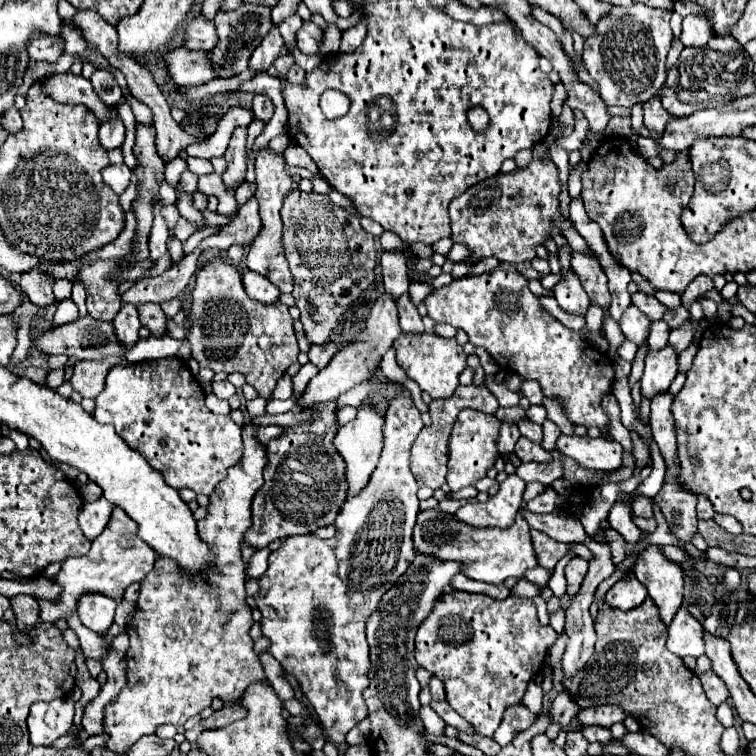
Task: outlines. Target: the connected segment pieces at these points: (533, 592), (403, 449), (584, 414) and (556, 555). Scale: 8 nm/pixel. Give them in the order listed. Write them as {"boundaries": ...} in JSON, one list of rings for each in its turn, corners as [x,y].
{"boundaries":[[[[521,580],[513,586],[511,590],[513,596],[521,596],[521,598],[533,598],[533,596],[539,596],[541,594],[541,586],[539,584],[531,584],[529,580]]],[[[399,384],[401,390],[397,392],[397,396],[393,400],[389,400],[389,408],[385,412],[385,446],[383,446],[383,454],[381,454],[381,460],[377,464],[377,468],[373,470],[367,486],[355,494],[355,496],[349,496],[335,520],[335,528],[337,528],[337,534],[331,538],[331,540],[321,540],[317,536],[291,536],[287,538],[275,552],[271,552],[269,556],[269,568],[265,570],[263,576],[259,576],[259,592],[253,596],[255,602],[257,602],[257,608],[261,610],[263,618],[261,618],[261,632],[265,638],[271,640],[271,646],[267,648],[267,652],[283,666],[285,674],[291,674],[299,680],[299,686],[301,686],[301,692],[303,696],[311,702],[311,706],[315,708],[315,714],[327,734],[327,738],[335,744],[343,744],[345,742],[345,736],[347,732],[357,726],[363,718],[367,718],[367,704],[363,700],[363,690],[367,688],[369,684],[369,678],[367,678],[367,670],[369,670],[369,648],[367,648],[367,640],[365,640],[365,622],[367,622],[367,616],[371,616],[371,612],[379,606],[379,596],[383,596],[383,592],[387,592],[397,580],[399,576],[409,568],[411,560],[415,558],[415,550],[411,548],[411,532],[413,532],[413,526],[415,526],[415,518],[417,518],[417,512],[419,512],[419,498],[417,498],[417,480],[409,468],[409,452],[411,452],[411,444],[415,442],[417,434],[421,432],[423,428],[423,422],[421,422],[421,412],[415,408],[415,402],[411,398],[411,392]]],[[[501,262],[481,276],[453,280],[433,290],[425,298],[425,304],[429,318],[465,330],[469,342],[483,346],[503,370],[539,382],[543,394],[559,400],[565,416],[575,426],[597,426],[605,438],[613,440],[609,434],[609,416],[601,408],[601,398],[611,392],[615,382],[613,362],[605,352],[599,352],[593,344],[583,340],[579,332],[565,328],[553,318],[529,290],[527,278],[519,274],[513,264]]],[[[531,530],[531,542],[533,542],[535,554],[537,554],[537,564],[553,574],[555,564],[565,556],[567,546],[563,542],[551,540],[549,536],[543,536],[543,532],[535,532],[535,530]]]]}

